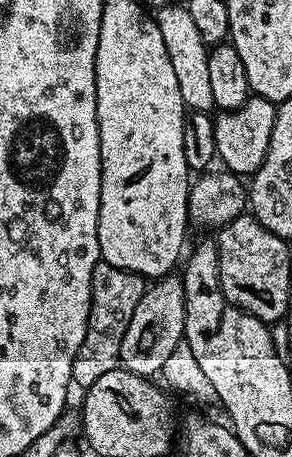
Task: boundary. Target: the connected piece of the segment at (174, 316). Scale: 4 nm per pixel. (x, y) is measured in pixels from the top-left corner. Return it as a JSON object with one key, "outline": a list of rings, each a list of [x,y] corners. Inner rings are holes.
{"outline":[[[181,277],[157,279],[147,289],[140,304],[136,304],[136,312],[132,312],[128,332],[124,332],[124,340],[120,344],[121,369],[139,374],[142,378],[154,376],[157,370],[159,373],[165,367],[168,356],[172,356],[172,348],[183,342],[185,332],[186,301]]]}

